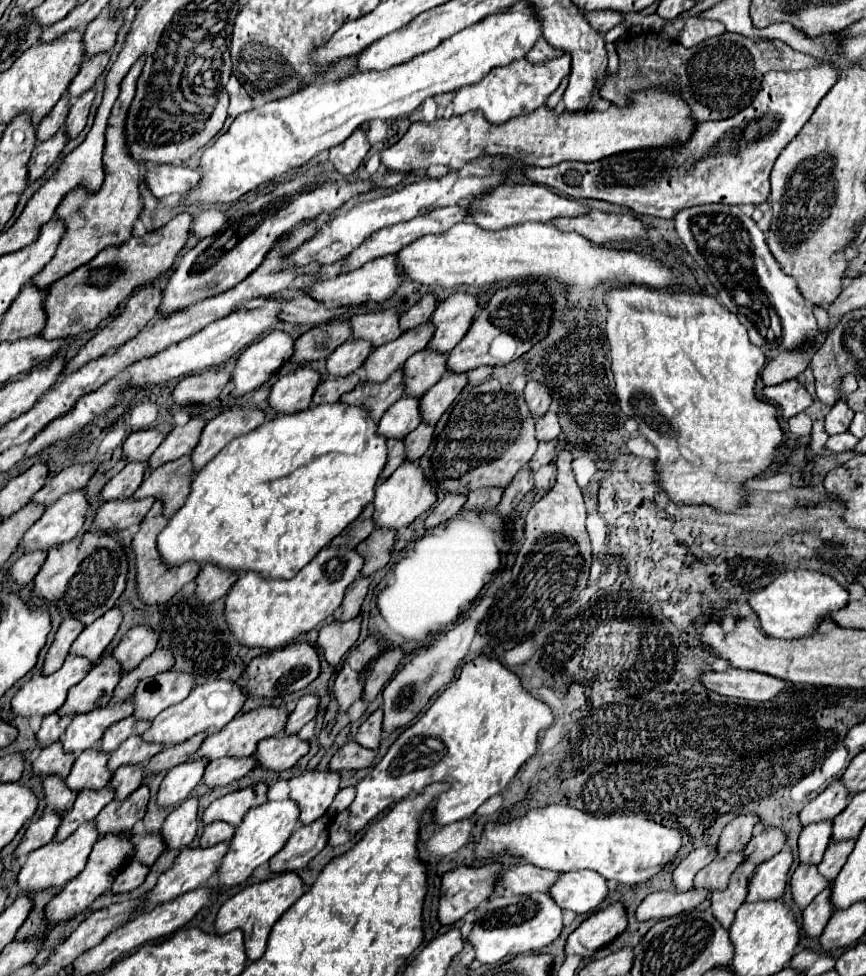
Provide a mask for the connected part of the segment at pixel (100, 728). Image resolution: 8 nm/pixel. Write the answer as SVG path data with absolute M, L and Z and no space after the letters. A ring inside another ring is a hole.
M112 699L108 707L102 707L100 711L88 711L88 715L76 715L62 737L62 745L66 751L82 753L84 749L94 747L110 725L130 717L132 713L134 713L132 699L126 699L124 703L116 703Z

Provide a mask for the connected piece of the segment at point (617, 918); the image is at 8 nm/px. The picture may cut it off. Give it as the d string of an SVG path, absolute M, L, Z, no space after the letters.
M610 903L608 907L592 913L582 925L568 937L566 955L592 957L600 947L614 941L628 927L626 907L622 903Z

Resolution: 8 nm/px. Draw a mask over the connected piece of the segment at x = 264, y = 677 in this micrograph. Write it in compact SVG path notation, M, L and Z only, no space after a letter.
M296 641L284 647L284 651L270 651L250 661L244 673L244 689L252 697L280 697L282 693L294 693L312 683L320 673L320 659L316 649L306 641Z

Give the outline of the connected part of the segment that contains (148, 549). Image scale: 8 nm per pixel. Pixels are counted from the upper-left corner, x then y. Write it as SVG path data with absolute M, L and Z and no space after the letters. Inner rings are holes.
M156 501L152 509L146 513L144 521L140 523L140 531L134 535L134 541L132 541L132 551L136 553L136 569L138 569L138 591L144 603L166 603L168 599L172 599L172 595L176 595L176 591L182 589L182 585L190 583L200 573L198 563L184 563L174 569L164 565L156 549L156 537L166 527L166 523L168 519L162 515L162 503Z

